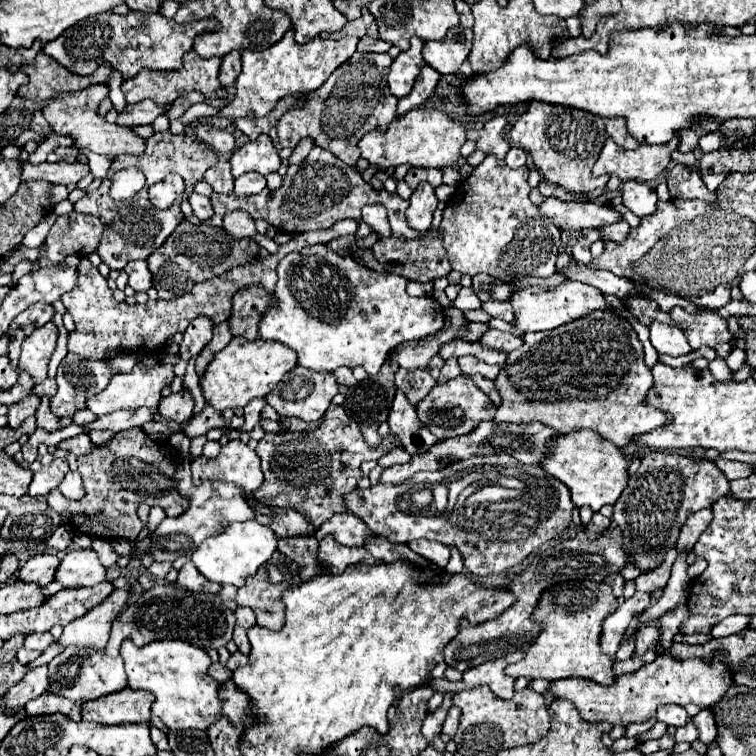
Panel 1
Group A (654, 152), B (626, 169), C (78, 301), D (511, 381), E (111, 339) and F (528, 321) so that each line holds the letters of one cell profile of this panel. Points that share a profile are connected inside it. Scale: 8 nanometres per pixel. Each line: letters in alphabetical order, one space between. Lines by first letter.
A B
C E
D
F

